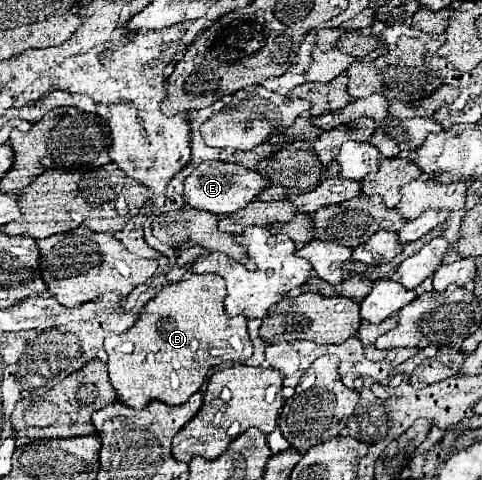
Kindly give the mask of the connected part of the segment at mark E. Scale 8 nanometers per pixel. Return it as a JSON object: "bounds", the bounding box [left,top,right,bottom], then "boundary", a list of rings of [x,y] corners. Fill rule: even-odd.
{"bounds":[184,161,270,215],"boundary":[[[204,161],[200,167],[192,171],[192,175],[184,183],[184,199],[190,207],[210,211],[214,215],[232,215],[238,209],[248,207],[258,195],[270,187],[270,183],[254,169],[246,169],[236,163],[226,161]]]}

